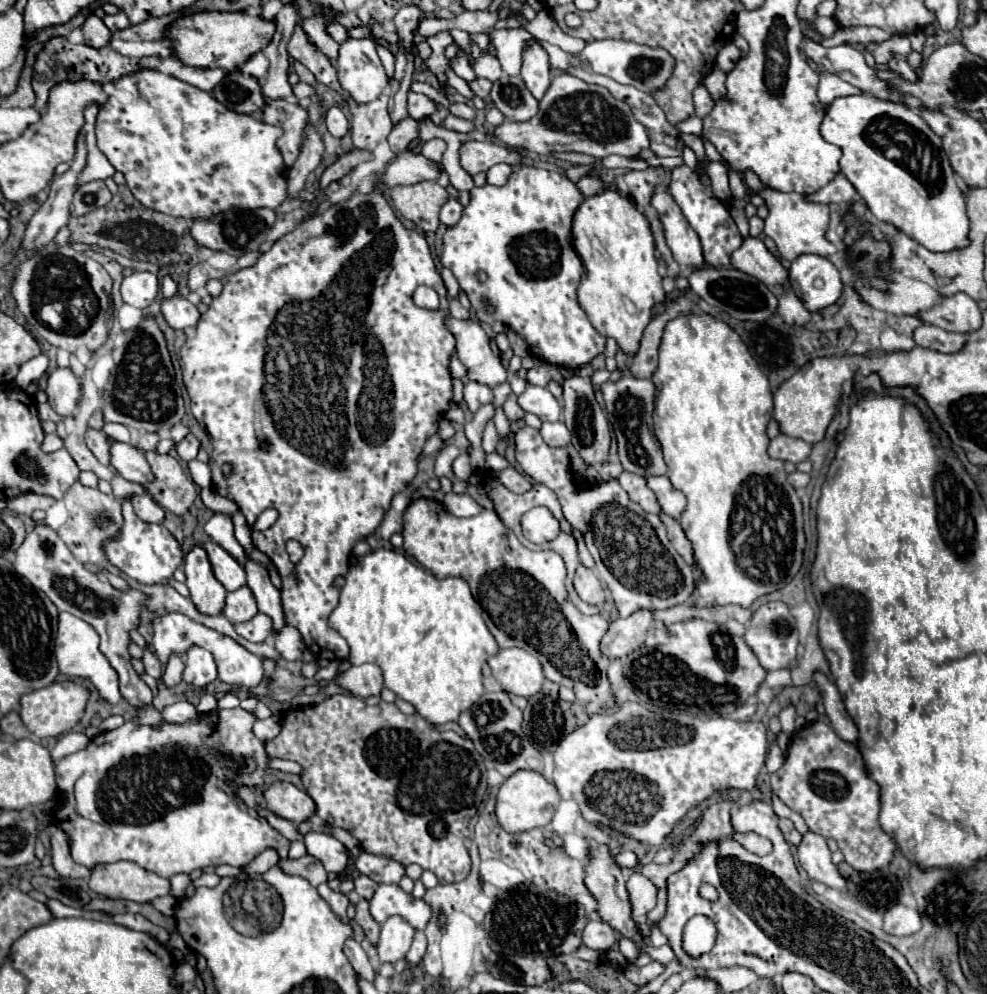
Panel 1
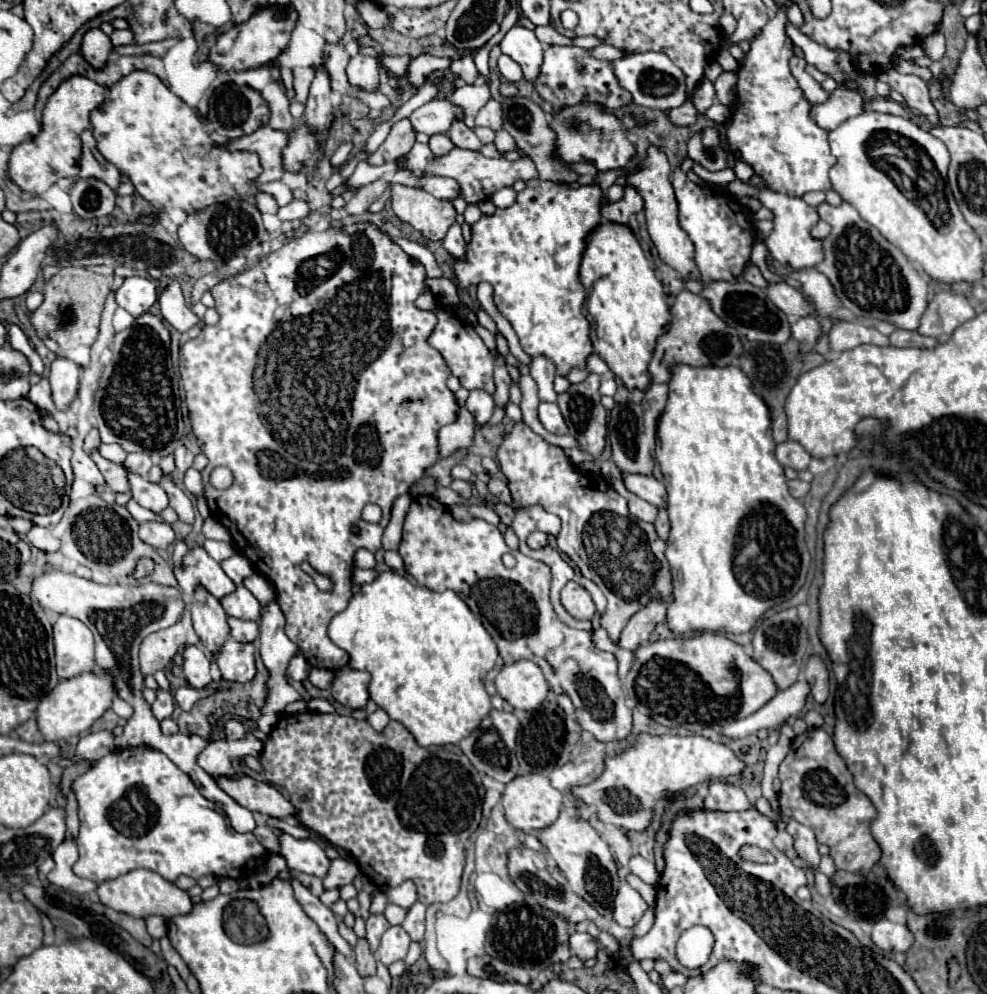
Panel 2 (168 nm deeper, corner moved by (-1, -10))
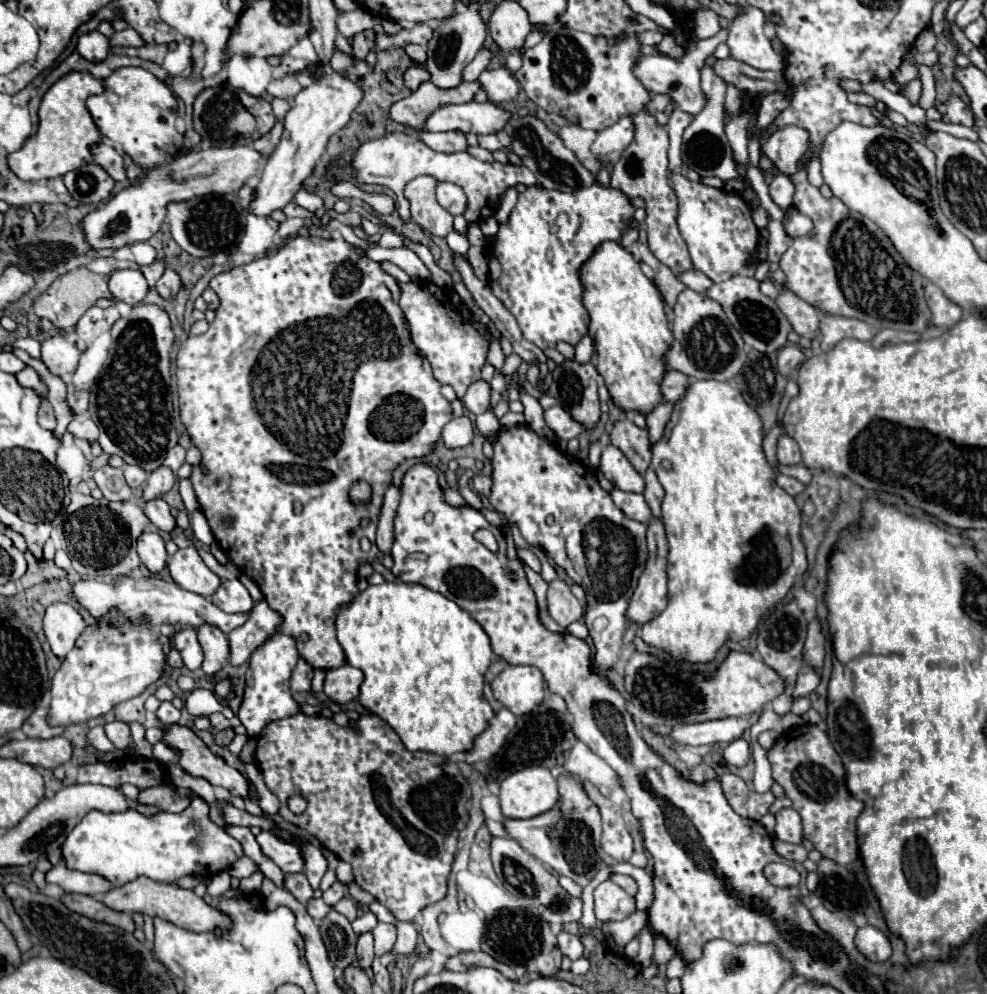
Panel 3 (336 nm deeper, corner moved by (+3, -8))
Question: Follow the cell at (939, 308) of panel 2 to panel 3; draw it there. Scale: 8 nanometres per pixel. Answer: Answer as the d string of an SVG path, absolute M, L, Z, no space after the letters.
M931 282L925 286L925 300L927 300L927 306L929 306L931 314L933 314L931 324L937 326L937 328L949 328L949 326L953 326L961 318L961 314L963 314L963 310L957 304L953 304L941 292L941 288L937 288Z

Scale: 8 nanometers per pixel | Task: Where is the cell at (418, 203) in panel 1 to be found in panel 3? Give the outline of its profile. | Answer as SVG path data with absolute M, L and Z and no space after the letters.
M417 176L405 186L405 198L411 204L411 218L433 236L447 236L453 230L453 216L435 198L437 180Z

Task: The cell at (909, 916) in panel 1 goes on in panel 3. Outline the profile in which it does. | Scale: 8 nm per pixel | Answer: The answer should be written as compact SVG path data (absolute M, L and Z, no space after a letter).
M863 926L857 930L855 946L871 962L885 962L891 956L891 944L887 936L875 926Z

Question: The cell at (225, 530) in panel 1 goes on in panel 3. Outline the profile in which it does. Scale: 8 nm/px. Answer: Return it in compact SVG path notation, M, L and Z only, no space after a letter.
M261 600L261 604L257 604L251 614L249 620L235 628L229 634L229 646L231 646L231 664L233 666L241 666L243 662L247 662L251 658L251 654L269 638L273 636L279 626L281 626L283 618L279 612L271 610L265 600Z

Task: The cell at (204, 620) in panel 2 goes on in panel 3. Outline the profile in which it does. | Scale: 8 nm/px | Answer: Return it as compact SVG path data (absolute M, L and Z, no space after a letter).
M203 624L201 628L197 628L197 632L199 632L199 644L205 652L201 670L207 676L215 676L229 658L229 640L219 628L213 628L209 624Z

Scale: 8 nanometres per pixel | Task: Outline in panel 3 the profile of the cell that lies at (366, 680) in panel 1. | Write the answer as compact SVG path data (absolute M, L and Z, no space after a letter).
M343 664L339 668L327 670L323 692L337 704L347 704L357 698L359 686L363 682L363 672L353 668L351 664Z

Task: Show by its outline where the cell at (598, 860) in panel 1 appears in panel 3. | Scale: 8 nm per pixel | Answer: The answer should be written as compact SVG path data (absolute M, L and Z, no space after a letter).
M561 774L557 782L559 782L559 802L553 806L553 810L547 810L545 814L527 820L505 818L503 826L507 834L513 840L517 840L521 848L527 850L531 856L541 858L551 870L555 870L557 874L565 874L579 886L587 886L591 878L597 874L597 870L603 866L603 860L597 856L593 840L593 836L601 836L601 814L599 808L587 796L581 782L577 782L567 774Z

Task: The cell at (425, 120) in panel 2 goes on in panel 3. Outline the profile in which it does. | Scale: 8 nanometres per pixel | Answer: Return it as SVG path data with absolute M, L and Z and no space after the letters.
M465 102L437 108L425 122L431 132L461 130L463 134L497 134L505 128L511 114L493 102Z

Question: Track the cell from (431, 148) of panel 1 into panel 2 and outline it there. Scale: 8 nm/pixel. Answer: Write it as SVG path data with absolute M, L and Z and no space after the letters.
M435 134L435 136L431 136L431 140L429 140L429 148L431 148L431 152L433 152L435 156L445 156L449 150L455 148L455 144L449 140L447 134Z

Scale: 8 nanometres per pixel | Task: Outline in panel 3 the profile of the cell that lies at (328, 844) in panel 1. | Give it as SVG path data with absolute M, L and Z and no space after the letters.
M259 832L255 836L261 852L271 858L283 872L303 872L301 850L295 844L283 842L281 838L273 836L271 832Z

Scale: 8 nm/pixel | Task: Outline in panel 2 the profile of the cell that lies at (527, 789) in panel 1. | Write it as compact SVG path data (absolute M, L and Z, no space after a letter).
M533 772L533 774L517 776L513 782L509 782L505 786L501 802L505 808L505 818L513 828L517 828L521 832L539 832L543 828L549 828L559 818L563 794L559 790L555 790L545 776Z

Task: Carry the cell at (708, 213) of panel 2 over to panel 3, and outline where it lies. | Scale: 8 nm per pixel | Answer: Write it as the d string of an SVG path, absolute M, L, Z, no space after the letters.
M679 172L671 174L673 190L679 198L679 230L687 242L693 266L707 274L713 282L729 280L743 272L751 262L759 244L759 230L751 218L751 206L737 194L691 182Z

